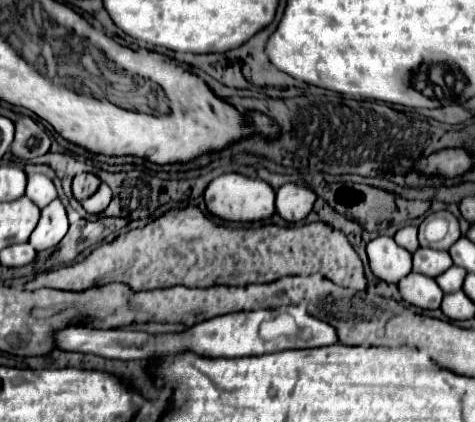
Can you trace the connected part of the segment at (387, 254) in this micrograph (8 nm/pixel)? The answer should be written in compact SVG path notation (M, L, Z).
M378 235L366 245L366 253L370 259L370 269L374 275L386 283L398 283L412 271L412 255L396 245L396 241L388 235Z

